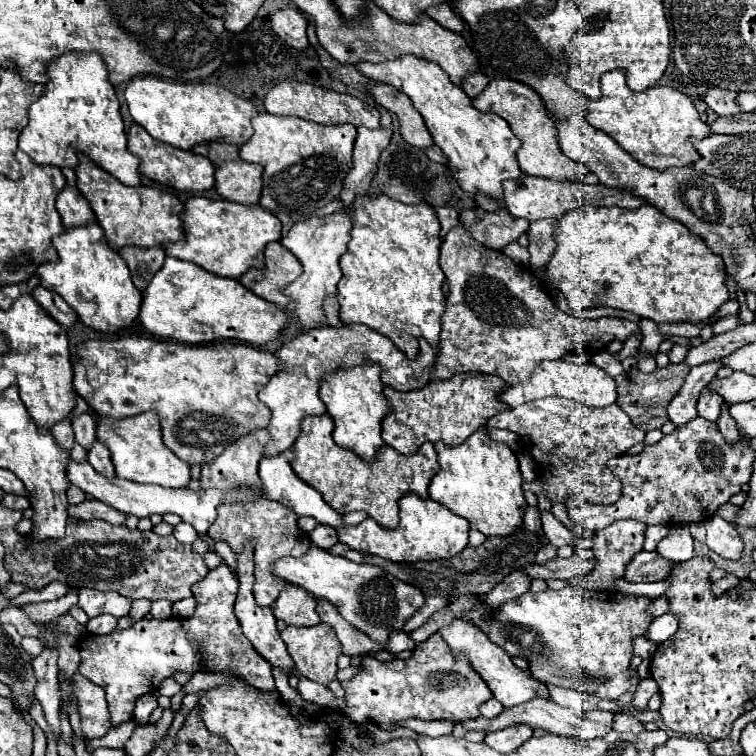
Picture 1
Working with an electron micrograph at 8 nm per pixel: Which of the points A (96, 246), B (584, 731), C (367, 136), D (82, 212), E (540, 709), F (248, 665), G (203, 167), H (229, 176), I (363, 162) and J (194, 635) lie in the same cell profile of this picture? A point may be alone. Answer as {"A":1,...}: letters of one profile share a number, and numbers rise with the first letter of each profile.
{"A":1,"B":2,"C":3,"D":4,"E":2,"F":5,"G":6,"H":7,"I":3,"J":5}

